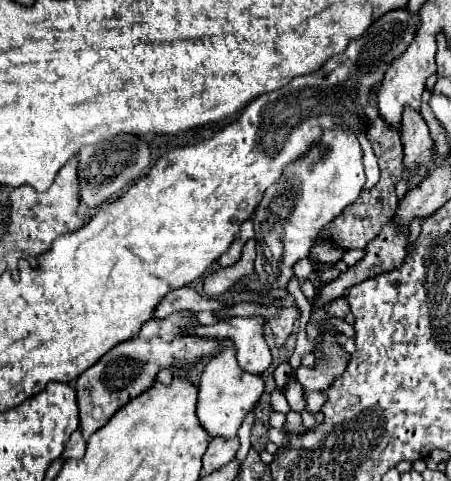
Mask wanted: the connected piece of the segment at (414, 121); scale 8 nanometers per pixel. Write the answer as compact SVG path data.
M404 110L400 134L402 134L402 146L404 146L404 166L408 170L414 166L420 166L422 172L430 168L432 138L430 138L428 124L418 110Z

